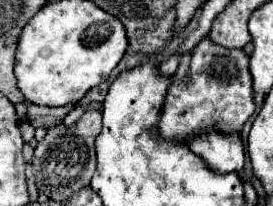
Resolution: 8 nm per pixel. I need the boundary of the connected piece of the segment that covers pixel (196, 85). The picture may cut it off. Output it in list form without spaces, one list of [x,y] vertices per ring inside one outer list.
[[[205,37],[193,51],[189,81],[173,81],[163,103],[159,131],[163,139],[177,139],[189,143],[193,131],[215,127],[219,131],[239,131],[243,123],[253,115],[253,89],[249,75],[249,55],[241,49],[229,51],[209,43]]]

